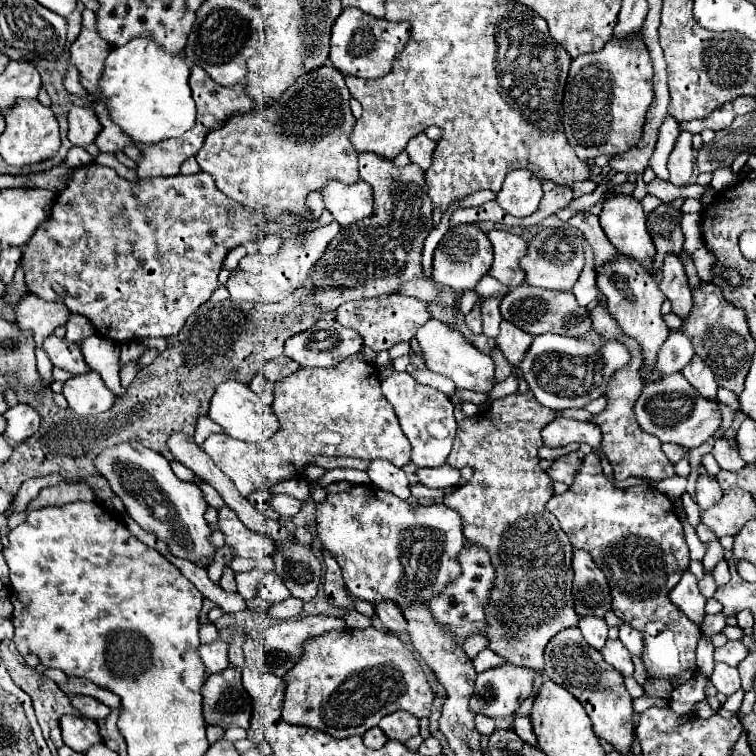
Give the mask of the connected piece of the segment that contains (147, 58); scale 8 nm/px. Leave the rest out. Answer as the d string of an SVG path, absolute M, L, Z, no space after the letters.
M135 37L123 47L115 47L105 59L105 73L99 81L109 103L113 121L141 143L159 143L181 137L195 123L195 101L189 87L189 65L185 55L169 55L159 43L147 37Z

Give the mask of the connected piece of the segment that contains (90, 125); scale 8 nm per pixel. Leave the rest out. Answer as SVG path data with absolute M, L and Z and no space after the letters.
M71 109L69 111L69 139L75 139L75 145L95 143L101 131L101 123L93 109Z

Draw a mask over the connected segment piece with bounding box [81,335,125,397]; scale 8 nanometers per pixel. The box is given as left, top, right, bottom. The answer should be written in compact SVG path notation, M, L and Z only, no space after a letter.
M91 335L81 341L81 351L87 365L101 373L103 381L117 397L123 397L125 389L119 383L119 343L101 335Z

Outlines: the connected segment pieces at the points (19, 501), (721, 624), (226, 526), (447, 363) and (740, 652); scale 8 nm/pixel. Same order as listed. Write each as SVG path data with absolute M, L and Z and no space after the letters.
M51 473L51 475L41 475L41 477L31 477L31 479L27 479L27 481L21 485L19 493L15 495L13 513L25 511L27 503L29 503L31 499L35 499L35 497L39 495L39 491L41 491L41 489L45 489L45 487L51 487L51 485L61 485L63 481L65 481L65 479L63 479L61 475L55 475L55 473Z
M722 613L705 615L701 630L703 634L711 637L714 634L722 632L725 626L726 621Z
M229 507L219 509L217 527L225 535L225 545L229 545L237 557L261 559L261 557L267 557L275 551L275 543L269 537L265 537L263 533L255 533L255 531L247 529L239 521L235 511L231 511Z
M429 319L423 327L419 327L415 337L417 337L419 347L423 351L427 369L451 377L455 381L455 385L461 389L487 393L493 387L493 381L495 381L493 379L493 371L495 371L493 359L489 355L477 351L459 331L449 329L445 323L441 323L437 319Z
M727 641L727 645L715 649L715 661L737 667L747 657L747 653L749 653L749 649L741 641Z

